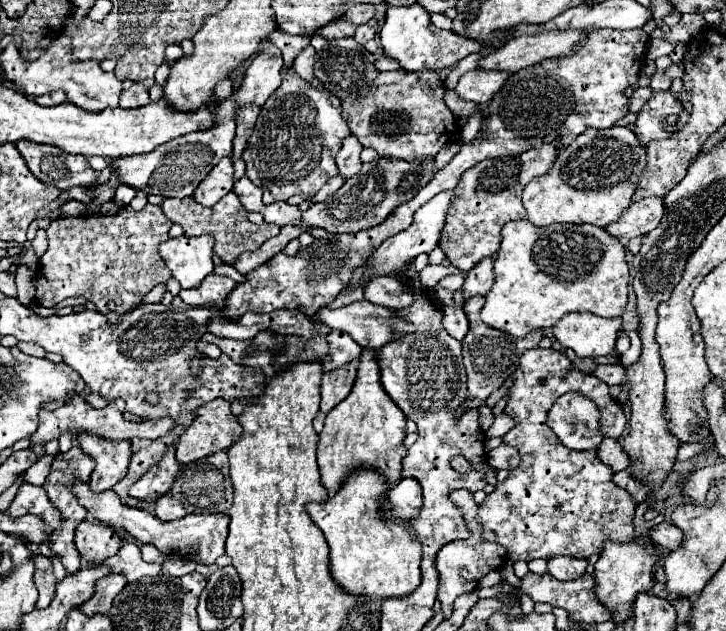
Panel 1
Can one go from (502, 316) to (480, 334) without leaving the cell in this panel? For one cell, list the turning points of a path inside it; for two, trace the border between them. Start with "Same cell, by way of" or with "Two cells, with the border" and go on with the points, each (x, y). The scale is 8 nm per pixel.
Two cells, with the border (485, 296), (485, 303), (480, 311), (480, 317), (491, 328), (505, 331), (517, 338), (525, 337), (534, 329), (540, 328), (543, 330)

